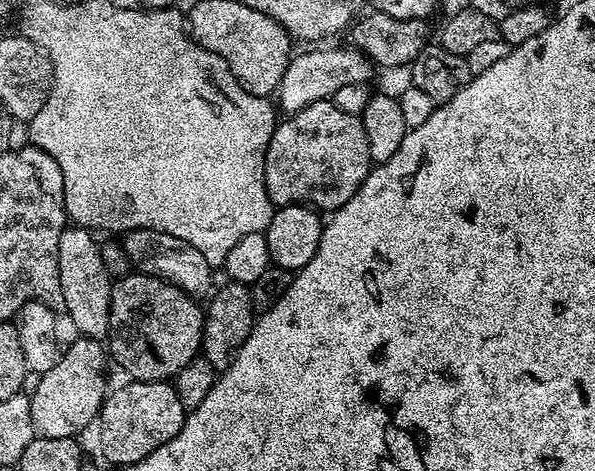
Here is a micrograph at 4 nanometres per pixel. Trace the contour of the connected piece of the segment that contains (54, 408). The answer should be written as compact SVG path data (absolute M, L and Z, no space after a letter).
M80 336L54 368L35 379L36 387L30 390L28 403L33 431L37 435L48 439L73 438L97 421L100 405L106 397L104 354L106 358L105 347L97 339Z

